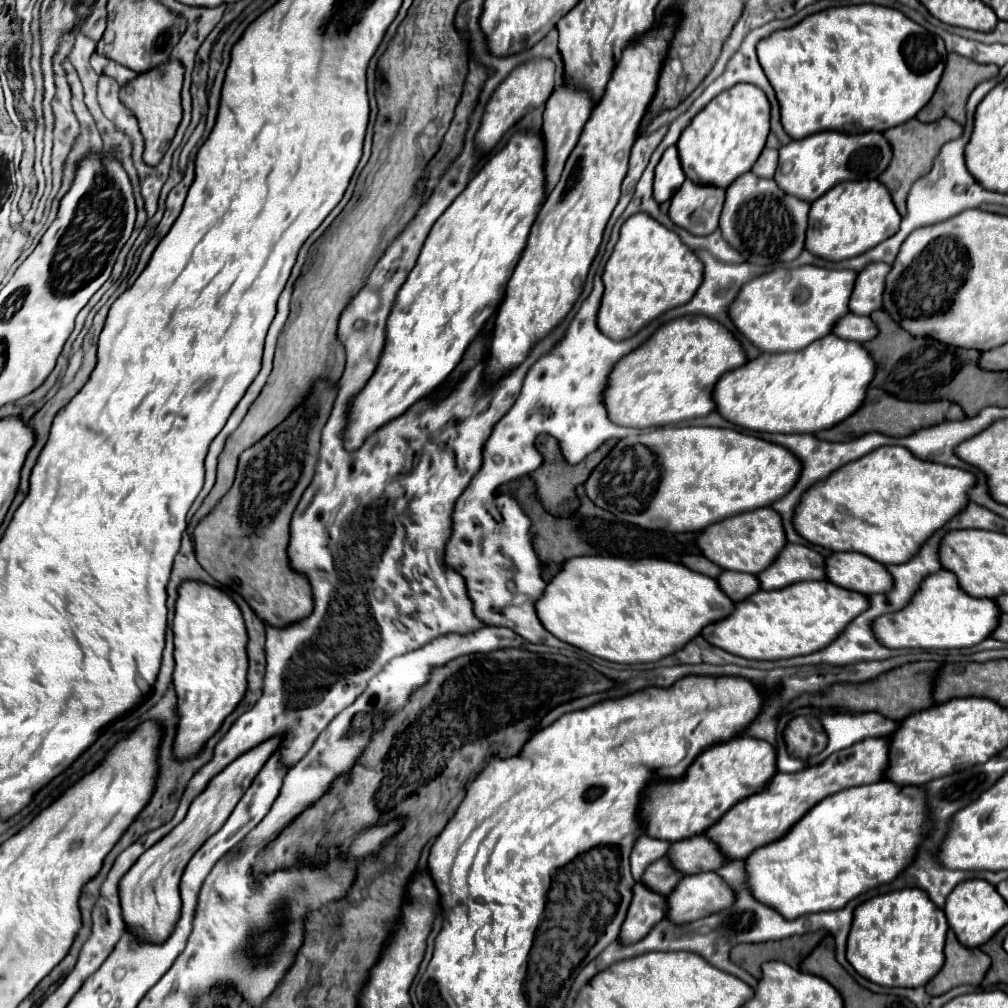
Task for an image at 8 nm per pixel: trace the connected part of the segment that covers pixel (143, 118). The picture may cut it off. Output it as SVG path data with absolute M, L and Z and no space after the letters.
M168 61L156 69L150 69L148 73L142 73L140 77L136 77L134 81L130 81L126 87L120 89L120 101L134 113L134 117L138 119L140 131L144 135L146 165L160 163L182 121L182 99L180 99L182 77L184 77L184 67L178 61Z

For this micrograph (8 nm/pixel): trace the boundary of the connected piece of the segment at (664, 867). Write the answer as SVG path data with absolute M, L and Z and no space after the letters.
M662 857L662 859L658 859L656 863L652 863L652 865L644 871L640 883L644 883L644 885L646 885L650 891L654 891L654 893L668 895L668 893L678 885L680 879L682 879L682 875L676 873L676 869L670 867L670 863L668 863L666 857Z

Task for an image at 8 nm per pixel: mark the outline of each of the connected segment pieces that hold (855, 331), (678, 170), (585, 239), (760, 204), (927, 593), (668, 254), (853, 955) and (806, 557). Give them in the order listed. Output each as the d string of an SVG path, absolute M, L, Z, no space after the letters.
M848 313L848 317L844 317L844 321L840 321L840 325L836 325L834 335L848 339L848 341L866 343L866 341L870 341L872 337L878 335L878 329L876 329L876 323L870 317Z
M668 147L666 153L662 155L660 163L656 165L656 177L654 177L654 197L656 197L656 201L664 203L664 201L672 199L672 195L676 193L676 189L680 189L684 179L686 179L686 175L684 175L682 165L680 165L678 149Z
M666 15L660 29L650 29L636 45L630 45L630 49L624 51L624 57L612 73L612 81L608 81L604 97L592 109L588 125L584 125L584 133L580 135L572 157L568 157L568 165L564 167L558 185L542 205L530 229L526 249L506 285L506 297L496 317L492 347L484 367L484 381L488 385L502 381L524 363L532 347L566 319L576 299L582 295L590 265L602 245L606 223L618 203L630 149L656 91L660 61L664 61L674 27L676 15Z
M744 173L726 189L726 203L720 215L722 237L732 245L748 263L776 265L798 259L804 251L810 203L784 193L774 179Z
M942 569L936 577L924 581L920 597L912 597L912 605L900 613L890 613L888 617L878 617L874 625L876 639L888 645L890 649L964 649L978 645L988 639L1000 621L1000 607L992 599L978 599L964 593L952 571Z
M646 213L630 217L622 229L612 257L604 269L604 301L598 313L598 327L614 341L634 337L666 311L686 305L704 281L704 263L696 253Z
M898 889L876 895L854 909L846 959L864 979L882 987L926 985L944 965L944 939L948 923L922 889Z
M788 543L784 553L758 575L758 581L762 589L782 589L798 581L820 581L826 579L824 565L824 557L818 551L806 545Z

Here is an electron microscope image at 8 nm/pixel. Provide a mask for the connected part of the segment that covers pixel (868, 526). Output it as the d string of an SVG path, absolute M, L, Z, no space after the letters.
M882 447L852 465L844 465L844 469L838 469L832 477L828 477L828 481L808 489L808 493L804 493L804 501L800 501L800 509L796 511L796 531L810 543L830 551L858 551L882 565L904 563L920 551L928 537L966 509L970 501L968 493L974 485L976 477L970 471L922 461L906 447Z

